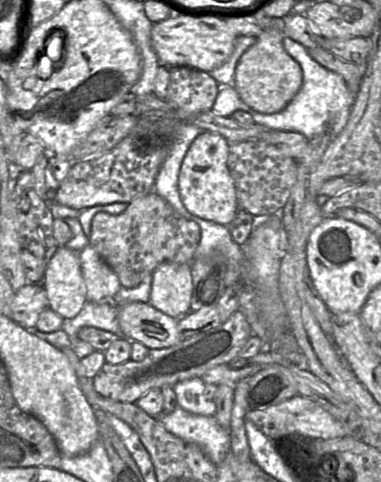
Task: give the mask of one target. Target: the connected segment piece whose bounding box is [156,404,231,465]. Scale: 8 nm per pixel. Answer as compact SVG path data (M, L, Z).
M178 406L169 414L161 413L158 422L174 436L198 445L218 465L230 450L229 429L222 427L215 416L201 416Z

